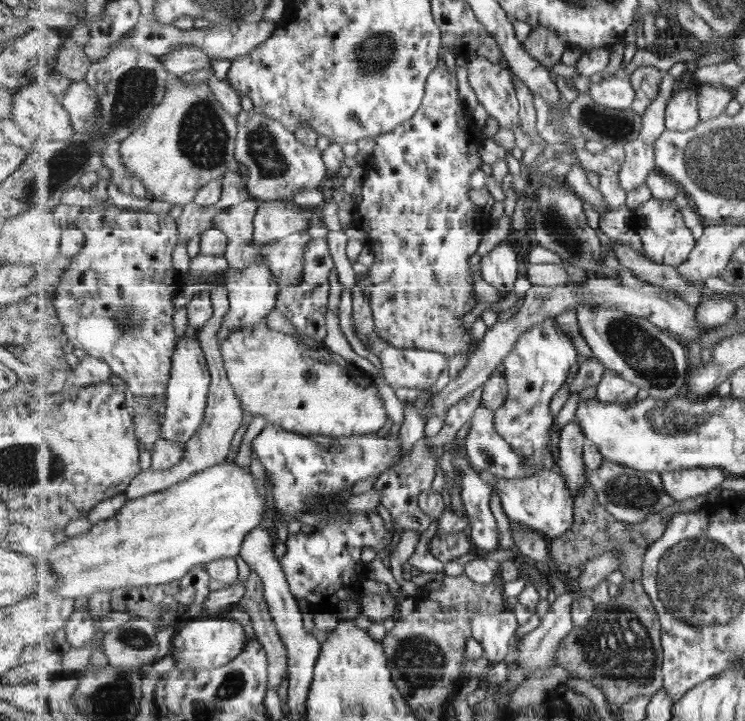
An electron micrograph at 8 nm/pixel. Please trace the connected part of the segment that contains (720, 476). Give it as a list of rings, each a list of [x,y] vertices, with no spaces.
[[[715,468],[677,470],[663,473],[661,476],[667,494],[676,504],[695,496],[705,496],[712,490],[719,490],[721,484],[729,477],[723,470]]]

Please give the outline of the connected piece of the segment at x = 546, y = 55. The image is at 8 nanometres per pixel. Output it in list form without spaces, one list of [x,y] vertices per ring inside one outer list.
[[[537,26],[529,33],[524,42],[528,54],[549,69],[561,63],[561,56],[568,48],[555,29]]]

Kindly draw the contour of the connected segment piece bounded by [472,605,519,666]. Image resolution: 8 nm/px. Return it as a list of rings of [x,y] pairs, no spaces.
[[[511,605],[503,614],[473,616],[473,637],[482,645],[487,660],[495,666],[507,658],[509,646],[519,626]]]

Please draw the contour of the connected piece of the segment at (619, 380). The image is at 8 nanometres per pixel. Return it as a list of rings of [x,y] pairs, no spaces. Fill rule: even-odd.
[[[607,369],[597,386],[596,397],[601,402],[633,402],[639,394],[639,385],[623,378],[615,370]]]

